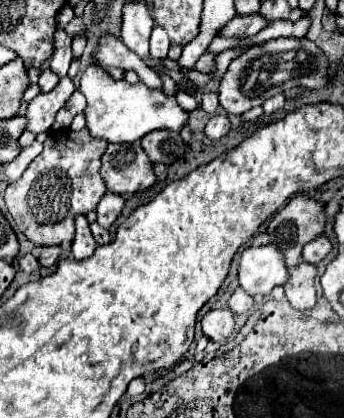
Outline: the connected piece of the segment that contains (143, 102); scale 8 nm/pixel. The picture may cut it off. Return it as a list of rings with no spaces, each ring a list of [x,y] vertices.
[[[99,67],[85,69],[79,91],[87,99],[85,117],[89,133],[109,143],[133,143],[155,129],[171,129],[179,133],[189,121],[189,113],[181,109],[175,95],[165,95],[163,89],[149,89],[145,83],[133,85],[127,81],[115,81]]]

